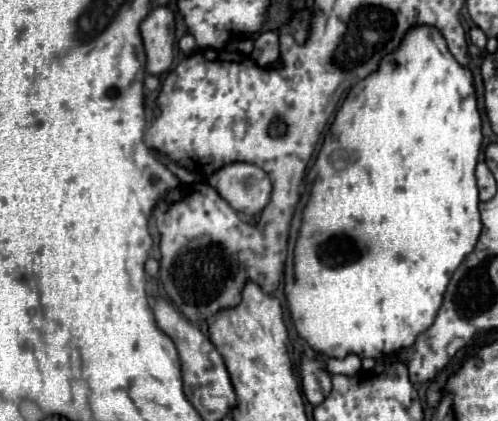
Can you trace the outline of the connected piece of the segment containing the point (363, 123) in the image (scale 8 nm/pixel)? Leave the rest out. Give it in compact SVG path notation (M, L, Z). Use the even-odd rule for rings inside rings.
M416 25L410 31L406 31L400 45L384 55L380 59L380 65L374 73L358 81L350 93L346 95L342 107L338 109L334 123L330 127L332 133L338 133L338 141L326 141L322 145L320 155L320 181L312 181L310 199L304 207L302 217L302 229L294 247L294 283L286 285L286 299L290 305L290 315L294 319L294 327L298 335L318 353L326 357L346 357L348 353L354 353L358 357L384 357L392 355L398 349L414 345L416 337L426 331L434 317L436 309L440 309L440 301L444 295L444 289L452 277L452 273L458 269L460 261L474 249L478 235L482 231L480 213L478 213L478 187L476 187L476 163L482 147L482 117L476 103L476 89L472 81L472 71L464 65L460 65L454 55L448 51L444 35L430 25ZM338 153L348 153L348 165L342 169L334 167L338 161Z

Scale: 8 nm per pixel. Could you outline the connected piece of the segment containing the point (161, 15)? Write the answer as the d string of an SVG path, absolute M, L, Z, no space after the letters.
M156 7L140 25L144 49L146 49L146 71L150 75L162 75L172 65L172 49L174 49L174 13L168 7Z

